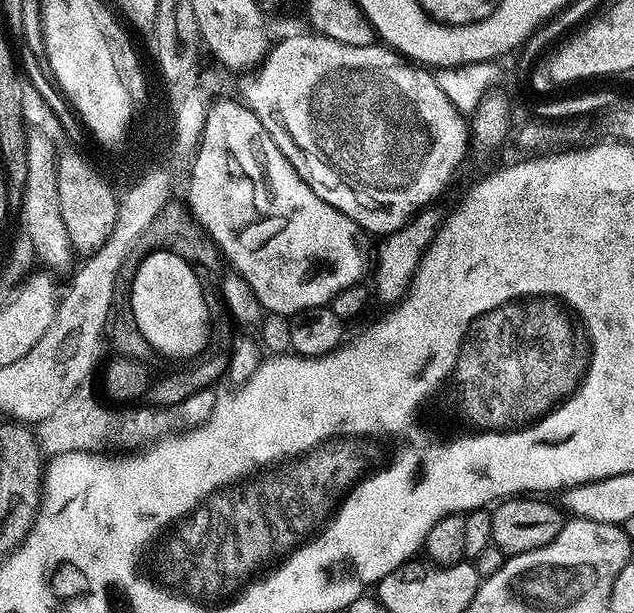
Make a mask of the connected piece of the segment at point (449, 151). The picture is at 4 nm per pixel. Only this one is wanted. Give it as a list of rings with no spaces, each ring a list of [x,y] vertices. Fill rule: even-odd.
[[[320,34],[287,36],[278,41],[278,44],[276,41],[270,47],[269,55],[265,57],[256,71],[257,77],[246,86],[245,96],[243,95],[244,103],[248,104],[249,109],[257,115],[259,122],[263,122],[263,126],[271,134],[271,138],[282,146],[289,146],[289,143],[293,143],[305,155],[305,160],[309,163],[310,173],[308,172],[308,175],[322,189],[330,188],[333,192],[342,192],[342,196],[336,197],[335,200],[337,208],[348,214],[366,233],[391,233],[413,219],[422,208],[430,207],[434,203],[433,199],[452,182],[457,167],[464,162],[465,155],[469,152],[469,146],[471,147],[470,121],[453,105],[451,98],[447,98],[447,94],[443,94],[436,75],[428,67],[410,62],[400,52],[377,42],[365,46],[351,46]]]

